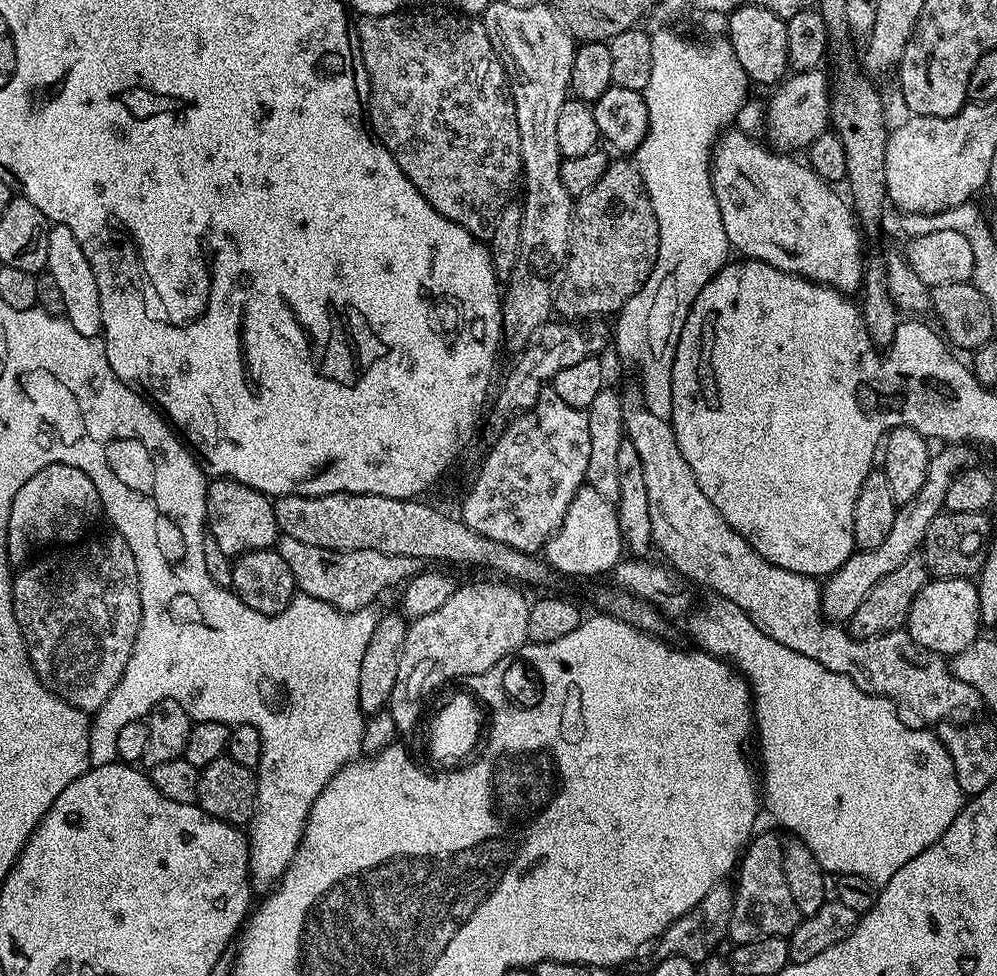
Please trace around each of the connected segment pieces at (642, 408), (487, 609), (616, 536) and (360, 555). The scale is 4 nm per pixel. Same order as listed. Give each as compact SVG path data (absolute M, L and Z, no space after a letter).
M635 387L622 392L622 399L624 431L627 443L632 443L636 460L640 463L640 480L644 483L644 500L648 503L648 528L652 531L652 540L660 547L661 554L665 556L663 559L685 581L693 585L701 584L719 599L734 602L734 606L744 611L766 635L774 638L774 642L782 642L782 646L790 646L790 650L798 650L798 654L806 654L806 658L822 662L826 670L850 678L864 692L884 696L901 709L909 708L920 720L944 720L951 712L972 712L976 707L981 707L978 690L974 690L974 686L966 686L962 678L955 676L945 657L937 652L925 652L918 647L908 631L897 630L881 636L870 636L867 640L858 640L847 627L829 620L822 607L821 581L817 577L803 576L794 570L782 570L782 566L774 566L769 560L762 559L724 521L722 514L718 514L710 498L702 494L694 478L694 470L690 470L690 462L686 462L686 458L682 458L682 450L678 450L671 423L663 415L650 414Z
M484 580L481 584L461 583L456 592L450 594L450 598L446 598L445 604L438 606L438 610L434 610L434 614L426 614L407 625L405 644L401 648L398 662L398 678L387 705L396 723L397 733L404 734L419 722L420 711L424 708L424 699L431 692L438 691L443 684L448 684L451 680L459 682L465 676L482 674L490 670L502 658L517 652L529 643L526 630L529 597L524 597L519 592L521 589L511 583L498 583L502 584L495 584L492 580Z
M583 487L576 493L566 510L566 518L562 526L548 539L542 549L543 559L557 573L564 576L600 576L603 572L611 573L622 559L620 551L624 548L624 540L620 537L620 520L616 517L613 505L602 498L593 488Z
M281 535L278 540L278 551L281 558L290 566L296 579L297 589L303 595L313 596L322 602L332 604L342 612L356 612L359 608L367 608L383 594L387 588L403 585L421 571L421 561L394 554L382 554L378 550L354 550L353 552L335 552L318 546L306 546L306 542L298 542L298 538Z

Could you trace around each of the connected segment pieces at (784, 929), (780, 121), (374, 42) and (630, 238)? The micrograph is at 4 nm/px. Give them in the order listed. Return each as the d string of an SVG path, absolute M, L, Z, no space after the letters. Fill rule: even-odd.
M772 832L753 835L738 861L735 876L727 939L738 945L771 936L791 936L802 917L794 906L794 898L790 898L790 886L786 886L782 840Z
M817 66L807 70L796 70L787 78L775 85L772 97L768 100L768 140L775 151L781 154L795 153L795 148L807 150L823 132L830 128L830 76L823 72L823 67Z
M401 10L398 12L391 12L385 16L360 16L357 19L357 24L354 24L354 44L358 49L358 60L364 63L364 72L368 75L368 92L366 88L366 120L370 125L371 131L374 133L375 139L384 145L384 149L396 159L396 165L408 175L408 180L413 184L420 193L431 202L432 208L441 212L448 220L457 222L462 221L465 228L469 230L477 230L484 224L484 216L489 218L495 217L497 213L505 207L506 201L504 199L508 196L508 191L512 187L517 187L518 181L522 176L522 169L520 166L520 143L518 142L518 118L516 117L516 104L512 101L512 90L510 87L510 76L504 73L504 64L500 61L501 53L498 51L497 45L493 44L492 39L488 36L488 31L484 25L483 19L477 18L472 14L461 14L456 10L447 10L448 12L440 12L435 16L432 12L408 12L409 10Z
M616 159L609 163L602 178L598 178L598 182L594 182L594 186L586 194L579 196L574 204L572 242L568 246L568 259L562 269L558 295L554 300L555 315L568 322L592 320L595 316L611 317L619 313L626 301L646 282L656 261L658 222L654 218L650 198L646 194L642 178L636 172L635 163L628 161L627 164L624 161L627 159Z

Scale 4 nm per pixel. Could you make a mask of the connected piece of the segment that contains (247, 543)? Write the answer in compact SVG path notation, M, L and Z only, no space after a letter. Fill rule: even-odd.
M216 478L208 486L208 519L207 531L213 536L222 552L228 557L235 558L244 552L253 552L263 548L272 548L278 540L278 529L274 518L274 503L269 497L263 496L258 490L246 486L237 480Z

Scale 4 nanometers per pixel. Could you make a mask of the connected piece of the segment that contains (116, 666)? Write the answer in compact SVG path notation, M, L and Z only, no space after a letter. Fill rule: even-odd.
M119 534L111 535L100 536L97 540L85 539L77 552L68 552L65 556L33 559L12 578L14 614L24 635L32 668L51 692L68 700L70 706L89 714L100 708L118 686L142 622L142 598L134 554L126 538Z

